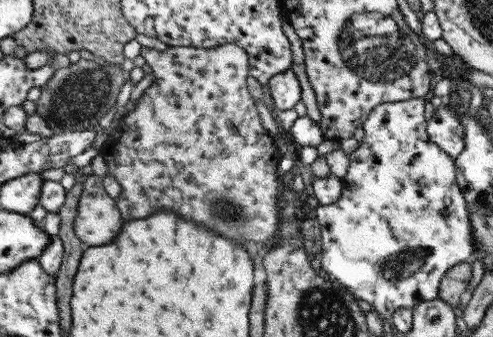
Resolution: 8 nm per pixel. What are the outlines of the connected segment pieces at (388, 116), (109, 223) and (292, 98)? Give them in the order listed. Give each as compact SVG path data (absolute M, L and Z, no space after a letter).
M422 98L403 100L401 102L385 101L377 107L370 110L366 120L362 123L361 130L363 138L358 143L357 148L348 155L348 168L346 174L340 180L342 192L339 198L333 204L319 206L314 204L317 222L320 228L321 237L321 260L320 264L323 270L332 280L337 280L341 286L344 286L353 296L359 300L371 305L372 310L378 312L382 319L389 320L391 314L397 308L410 308L417 306L423 300L433 300L438 298L439 279L445 271L453 265L464 261L472 252L471 226L467 218L467 204L465 198L454 184L455 166L453 160L440 150L437 144L430 141L426 134L426 121L424 118L424 100Z
M98 154L91 159L89 164L92 174L86 177L82 184L82 191L77 202L77 216L73 220L73 232L81 243L87 243L89 246L103 246L109 244L117 234L123 224L119 209L117 209L114 199L111 199L103 190L103 178L107 174L107 165Z
M291 68L269 78L267 82L275 109L289 110L301 100L301 87Z

